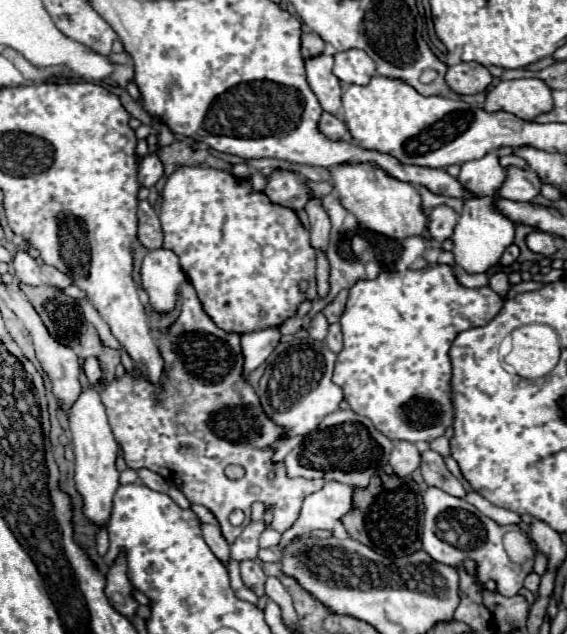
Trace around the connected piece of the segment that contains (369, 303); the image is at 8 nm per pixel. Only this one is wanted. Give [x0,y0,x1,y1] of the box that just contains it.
[332,264,504,442]

